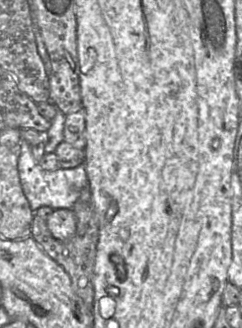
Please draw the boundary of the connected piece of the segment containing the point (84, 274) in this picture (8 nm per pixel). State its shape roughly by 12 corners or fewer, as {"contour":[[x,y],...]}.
{"contour":[[88,185],[72,207],[76,233],[59,240],[52,210],[34,210],[30,236],[92,308],[99,223]]}

